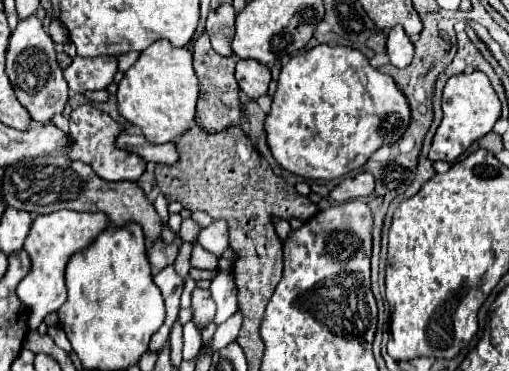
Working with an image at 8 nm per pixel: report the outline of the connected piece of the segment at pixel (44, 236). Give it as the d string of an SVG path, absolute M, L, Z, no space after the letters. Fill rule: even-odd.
M60 209L48 215L38 215L32 221L30 233L24 241L24 251L30 255L32 267L28 277L18 285L18 297L28 309L28 331L36 331L44 317L52 311L58 311L66 301L66 283L64 283L64 269L68 259L84 249L100 231L108 225L108 217L104 213L84 213L72 209Z

